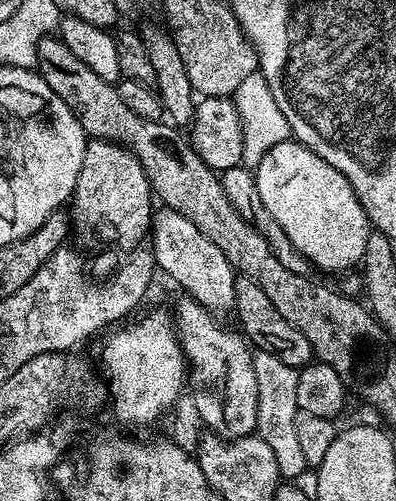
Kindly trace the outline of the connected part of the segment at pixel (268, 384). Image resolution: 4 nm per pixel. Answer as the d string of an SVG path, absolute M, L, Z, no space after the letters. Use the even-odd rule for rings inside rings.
M257 350L253 354L253 372L256 373L258 389L258 417L255 427L259 439L267 442L275 454L279 476L293 481L308 468L304 461L301 444L297 443L296 413L298 410L297 382L299 370L284 364L275 354Z

